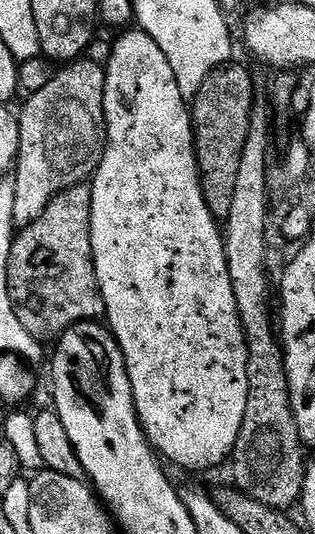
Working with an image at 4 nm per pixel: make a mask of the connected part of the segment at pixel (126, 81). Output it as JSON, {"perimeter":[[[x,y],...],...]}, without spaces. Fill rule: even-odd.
{"perimeter":[[[139,27],[129,28],[112,41],[112,53],[106,62],[104,71],[104,121],[108,124],[108,145],[104,149],[104,158],[91,178],[92,186],[92,250],[100,290],[104,296],[104,311],[107,328],[120,345],[124,356],[124,366],[132,384],[132,394],[136,400],[136,416],[144,427],[153,450],[165,462],[173,461],[184,469],[212,469],[229,460],[236,446],[238,431],[246,415],[246,395],[248,394],[248,376],[246,363],[246,339],[234,303],[234,287],[230,283],[230,271],[226,267],[224,254],[224,234],[216,217],[206,207],[204,192],[200,186],[200,169],[196,165],[196,143],[192,135],[192,114],[189,102],[178,91],[178,79],[170,68],[162,47],[150,39],[150,35]]]}

